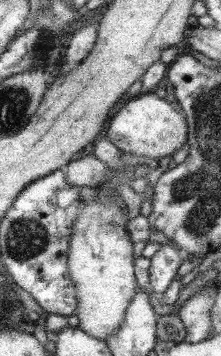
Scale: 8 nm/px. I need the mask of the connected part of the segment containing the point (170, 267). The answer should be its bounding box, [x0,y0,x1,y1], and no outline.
[150,243,185,296]

